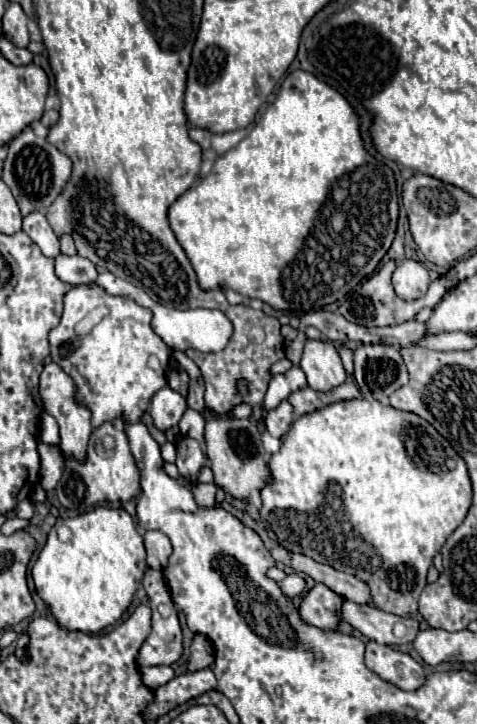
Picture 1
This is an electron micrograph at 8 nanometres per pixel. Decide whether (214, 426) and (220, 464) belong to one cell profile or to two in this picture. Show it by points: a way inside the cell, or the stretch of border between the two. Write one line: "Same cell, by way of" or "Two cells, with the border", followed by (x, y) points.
Same cell, by way of (219, 445)

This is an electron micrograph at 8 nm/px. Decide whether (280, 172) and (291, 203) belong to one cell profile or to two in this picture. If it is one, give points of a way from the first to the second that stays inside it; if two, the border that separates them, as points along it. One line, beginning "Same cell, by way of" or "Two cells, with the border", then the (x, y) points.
Same cell, by way of (276, 180)

